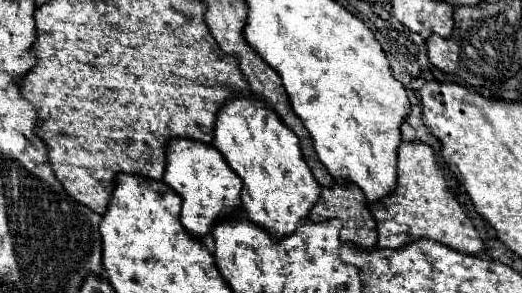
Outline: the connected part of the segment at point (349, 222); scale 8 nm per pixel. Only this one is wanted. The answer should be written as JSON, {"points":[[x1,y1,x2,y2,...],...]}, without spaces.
{"points":[[333,185,321,187,321,197,309,213,311,223,327,219,341,219,345,225,343,243,353,243,359,249,377,247,375,221,367,209,365,195,355,185]]}

